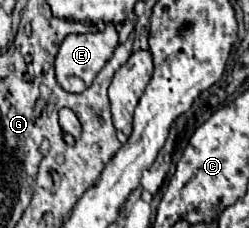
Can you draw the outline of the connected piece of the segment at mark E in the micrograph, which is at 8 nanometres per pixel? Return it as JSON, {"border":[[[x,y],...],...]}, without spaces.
{"border":[[[107,25],[105,31],[99,31],[99,33],[69,35],[61,43],[59,53],[57,53],[57,59],[55,59],[55,77],[57,77],[57,83],[65,91],[69,91],[69,93],[83,93],[93,83],[93,79],[103,69],[103,65],[111,59],[115,47],[117,47],[117,31],[115,31],[115,25]]]}

